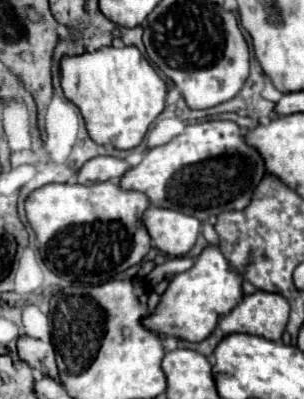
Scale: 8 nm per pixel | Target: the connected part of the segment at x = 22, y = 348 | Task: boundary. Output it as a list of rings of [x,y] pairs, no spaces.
[[[21,336],[17,342],[17,352],[19,352],[19,358],[23,362],[27,362],[31,368],[41,372],[43,376],[53,378],[55,382],[61,382],[57,364],[55,364],[55,350],[53,350],[51,342]]]

